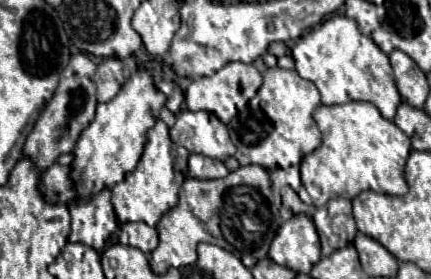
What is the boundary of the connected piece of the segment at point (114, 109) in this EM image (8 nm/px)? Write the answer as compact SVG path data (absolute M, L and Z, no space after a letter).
M140 69L132 73L128 83L120 89L120 93L108 101L98 103L96 117L92 123L82 131L76 149L74 149L74 163L72 163L72 177L76 179L76 189L80 193L80 201L88 201L94 193L112 187L130 173L144 149L146 133L154 127L156 115L166 105L166 95L156 89L154 75L150 69Z

